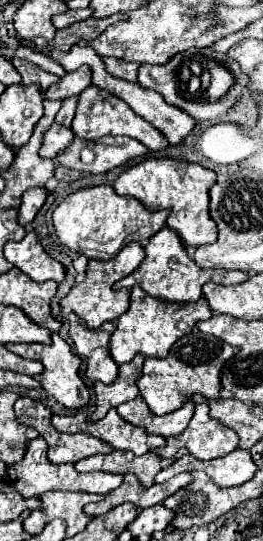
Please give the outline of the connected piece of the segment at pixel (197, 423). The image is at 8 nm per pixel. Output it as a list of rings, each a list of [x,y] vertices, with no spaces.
[[[205,403],[195,405],[195,415],[187,429],[177,437],[167,437],[167,449],[163,449],[163,455],[175,453],[179,447],[185,447],[191,455],[195,455],[201,461],[225,457],[233,449],[237,449],[237,433],[221,425],[219,421],[213,421],[209,417],[209,407]]]

